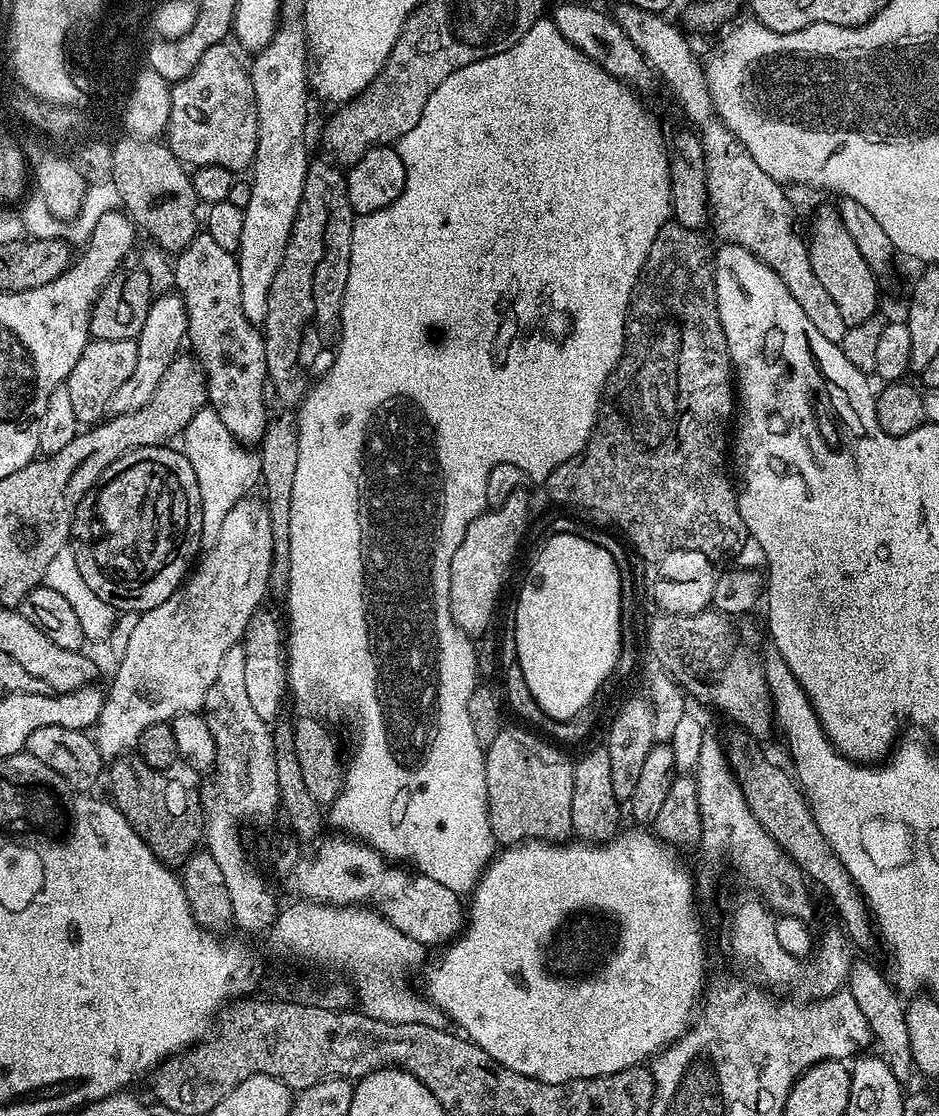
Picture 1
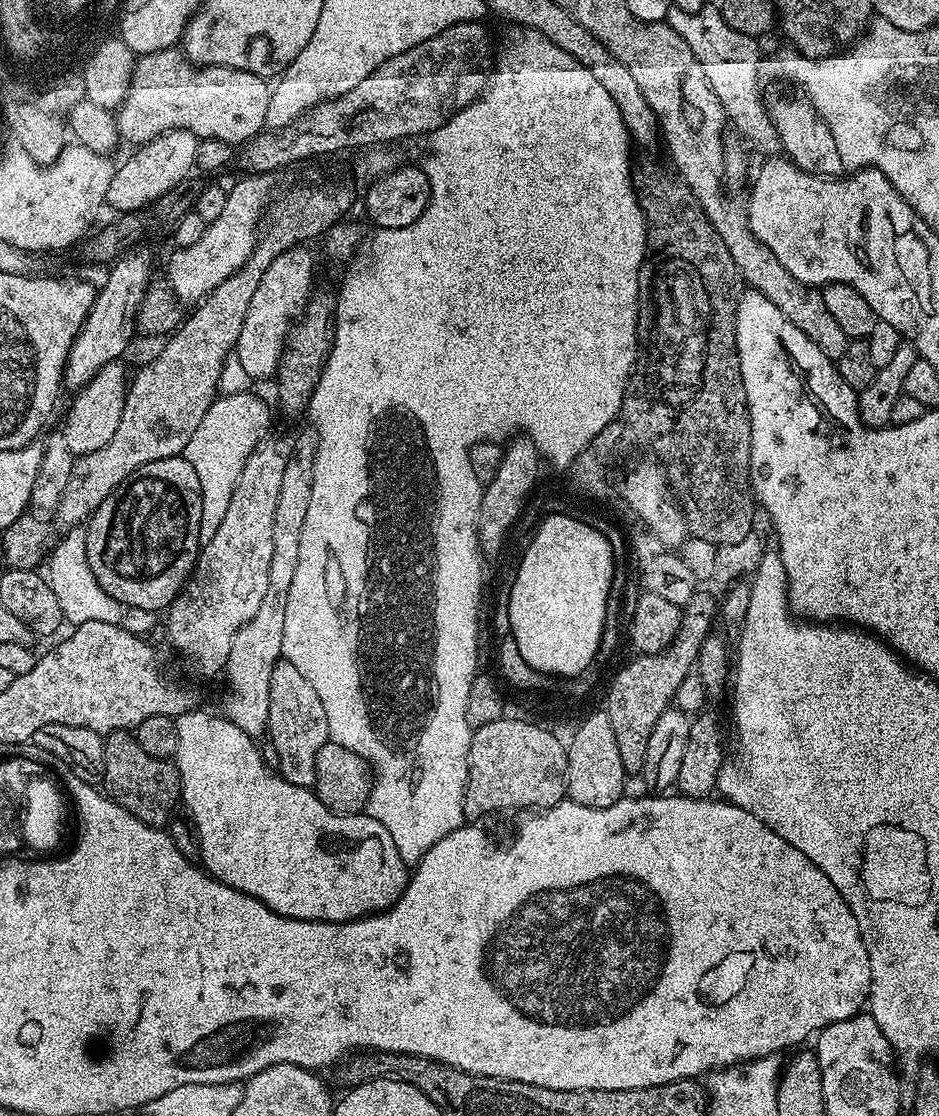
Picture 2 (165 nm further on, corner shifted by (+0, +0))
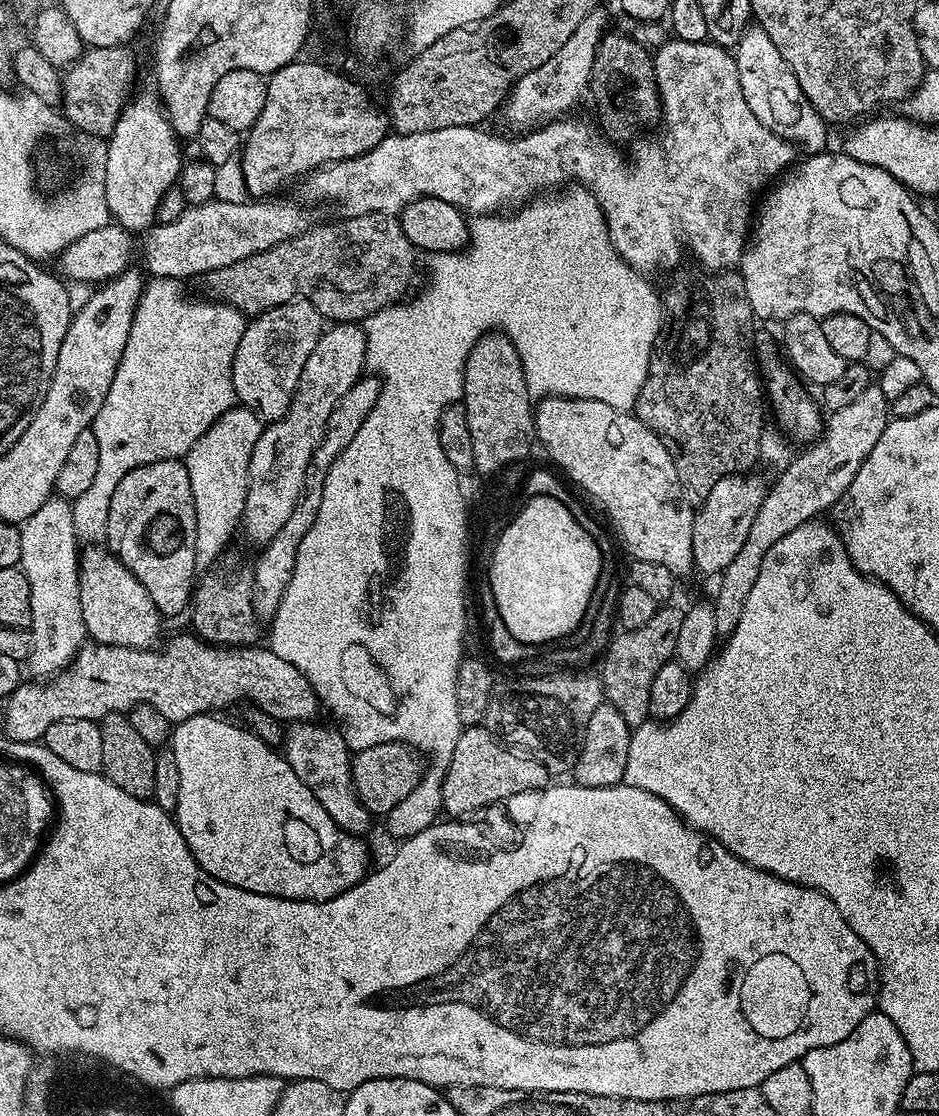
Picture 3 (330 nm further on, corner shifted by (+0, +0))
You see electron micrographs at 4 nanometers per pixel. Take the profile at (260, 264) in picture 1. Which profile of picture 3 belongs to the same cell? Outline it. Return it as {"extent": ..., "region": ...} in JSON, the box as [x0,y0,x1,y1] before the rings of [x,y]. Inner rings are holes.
{"extent":[232,298,325,422],"region":[[[299,298],[249,319],[232,363],[237,401],[265,422],[282,418],[296,393],[302,366],[306,366],[306,358],[310,358],[310,350],[314,350],[325,327],[320,311],[309,300]]]}

